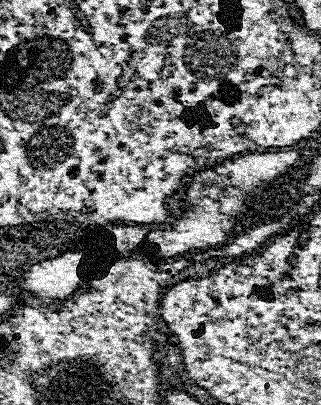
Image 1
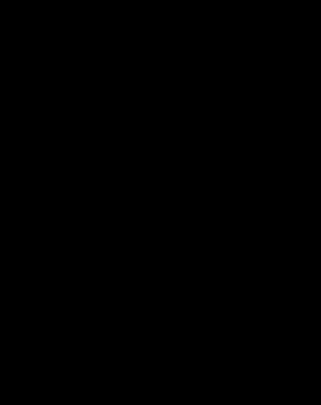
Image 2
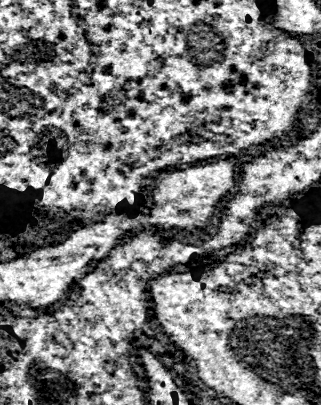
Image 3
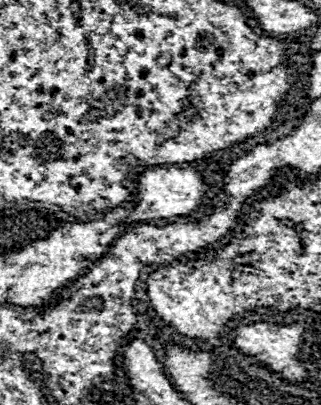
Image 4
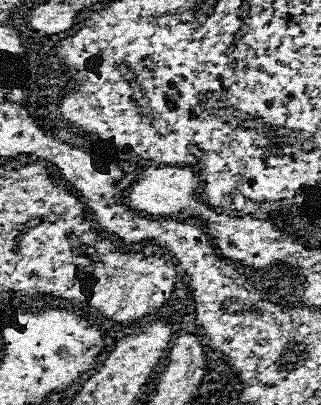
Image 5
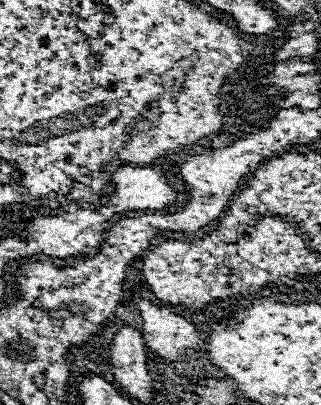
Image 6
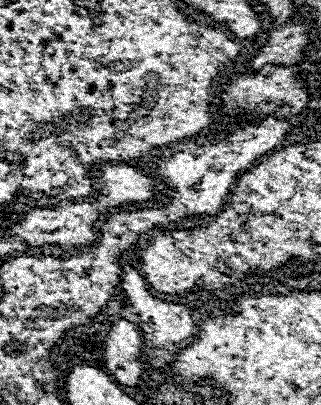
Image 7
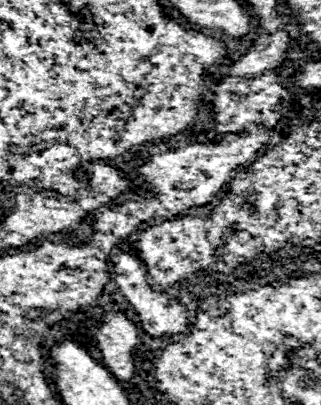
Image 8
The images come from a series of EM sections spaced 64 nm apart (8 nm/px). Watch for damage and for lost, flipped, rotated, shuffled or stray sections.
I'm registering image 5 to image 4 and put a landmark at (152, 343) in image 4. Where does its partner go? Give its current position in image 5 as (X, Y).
(168, 343)

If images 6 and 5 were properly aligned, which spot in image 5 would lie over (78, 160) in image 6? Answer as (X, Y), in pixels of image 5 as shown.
(242, 160)

